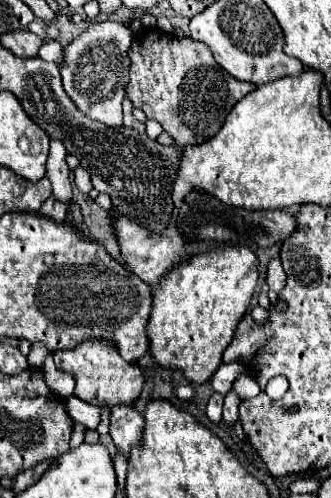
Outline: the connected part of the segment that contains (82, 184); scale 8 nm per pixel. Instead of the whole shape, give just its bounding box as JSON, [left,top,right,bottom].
[73,167,93,193]

